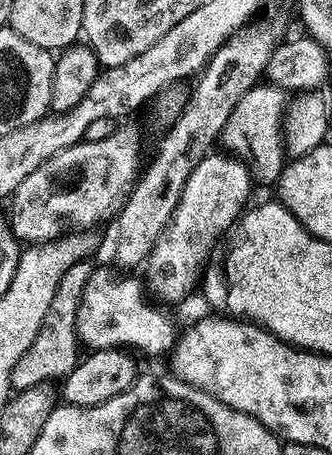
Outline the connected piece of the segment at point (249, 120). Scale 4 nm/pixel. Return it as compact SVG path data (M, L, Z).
M253 86L236 102L236 106L224 122L220 133L220 143L227 148L231 157L244 165L247 173L255 181L273 185L282 174L284 167L284 142L281 135L281 121L284 115L283 89L277 86L260 88Z

